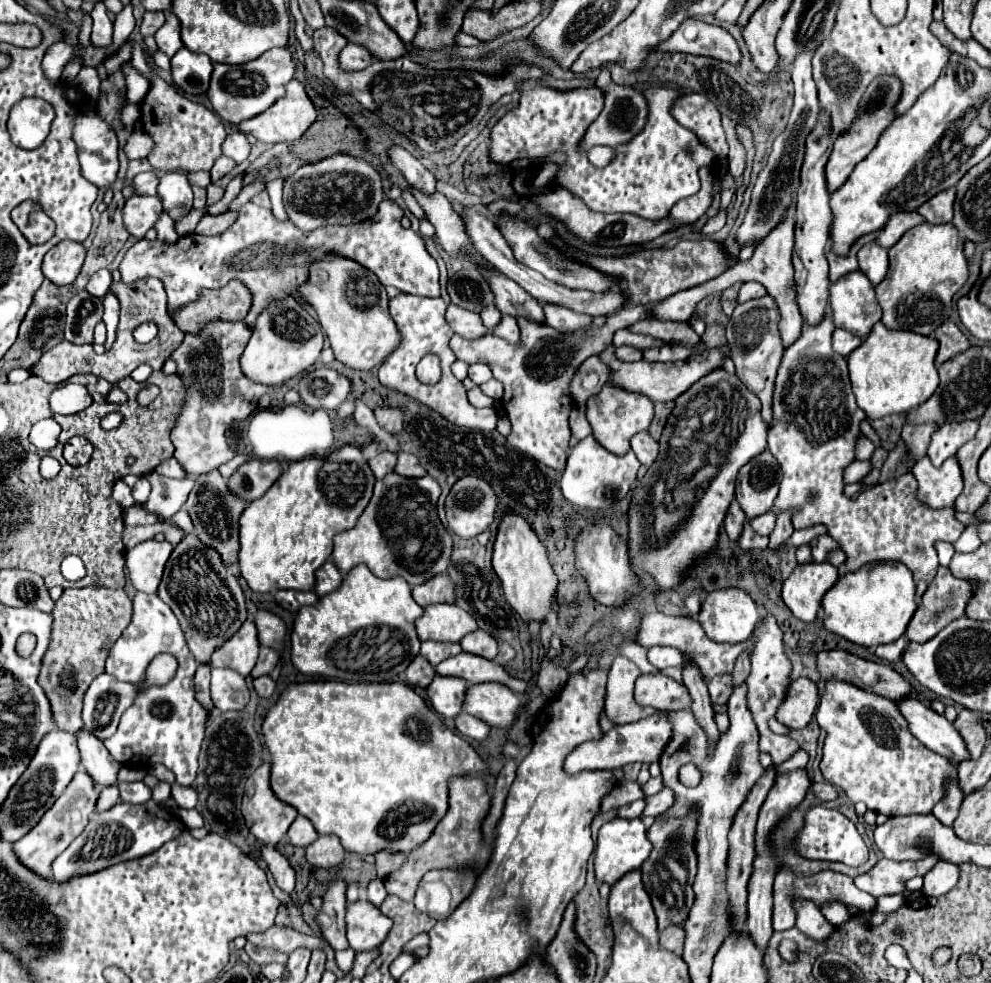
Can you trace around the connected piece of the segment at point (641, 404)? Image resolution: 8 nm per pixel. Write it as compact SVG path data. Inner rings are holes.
M604 385L602 391L588 401L588 421L592 425L596 441L614 455L626 455L630 449L630 439L638 431L646 431L654 419L654 403L640 393L620 389L616 385Z

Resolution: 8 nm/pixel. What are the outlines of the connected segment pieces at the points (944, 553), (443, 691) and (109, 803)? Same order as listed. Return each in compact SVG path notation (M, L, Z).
M936 541L934 543L934 549L936 549L936 553L938 553L938 559L940 559L940 565L950 565L950 559L952 559L952 555L954 555L954 547L952 547L952 543L944 543L944 541Z
M436 675L428 687L432 707L444 717L456 717L462 709L468 683L458 677L440 677Z
M112 785L112 787L106 787L106 789L100 791L96 809L100 809L100 811L108 811L108 809L114 807L116 803L118 803L118 787Z

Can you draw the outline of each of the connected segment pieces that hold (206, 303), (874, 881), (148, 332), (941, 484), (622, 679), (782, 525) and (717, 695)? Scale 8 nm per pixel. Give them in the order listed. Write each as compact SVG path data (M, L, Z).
M230 281L218 291L204 291L200 301L186 305L176 315L176 325L184 333L198 335L210 319L244 319L252 307L252 293L240 281Z
M928 855L920 861L890 861L880 859L868 873L854 877L854 883L860 891L874 895L876 899L882 895L894 895L904 891L904 883L916 875L926 875L930 867L938 861L936 855Z
M142 323L140 327L136 327L133 331L133 337L140 345L150 343L156 335L158 335L158 327L154 323Z
M956 455L946 459L942 467L934 467L928 457L916 461L912 473L918 481L918 497L932 509L954 507L956 497L962 493L964 481Z
M622 655L614 659L614 663L608 671L604 713L616 725L634 723L634 721L654 715L654 713L660 713L656 709L640 707L634 701L634 681L638 679L638 675L640 675L640 669Z
M786 511L786 513L780 513L778 515L778 521L776 521L776 529L772 531L772 535L770 535L770 545L768 545L768 549L778 549L780 545L784 545L788 539L790 539L790 535L794 533L794 527L792 527L792 515L790 515L792 511Z
M720 675L716 679L708 681L708 691L710 691L710 699L724 705L732 693L732 675Z

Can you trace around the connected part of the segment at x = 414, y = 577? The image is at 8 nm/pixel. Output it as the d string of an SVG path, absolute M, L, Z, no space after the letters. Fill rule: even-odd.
M388 473L374 487L374 495L360 515L356 527L342 531L334 537L332 561L346 575L360 563L366 563L376 577L390 579L402 577L416 587L428 579L440 575L450 565L452 533L440 523L436 501L440 497L440 485L434 477L420 479Z

